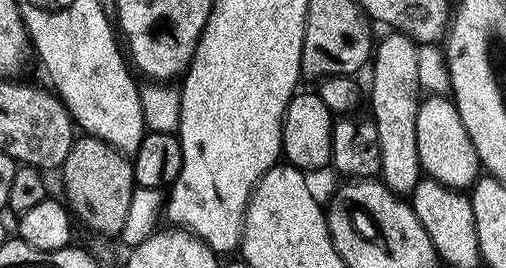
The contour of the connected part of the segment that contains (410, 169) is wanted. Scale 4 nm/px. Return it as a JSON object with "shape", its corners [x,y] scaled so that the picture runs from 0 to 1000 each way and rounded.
{"shape":[[[769,123],[761,149],[747,157],[741,201],[733,220],[737,250],[737,313],[729,325],[729,399],[737,410],[733,455],[749,496],[749,556],[753,560],[753,646],[751,679],[794,735],[814,731],[820,690],[832,664],[832,604],[828,601],[828,526],[820,511],[820,451],[824,448],[824,407],[828,366],[824,351],[832,340],[832,250],[824,239],[826,164],[808,134],[791,123]]]}

